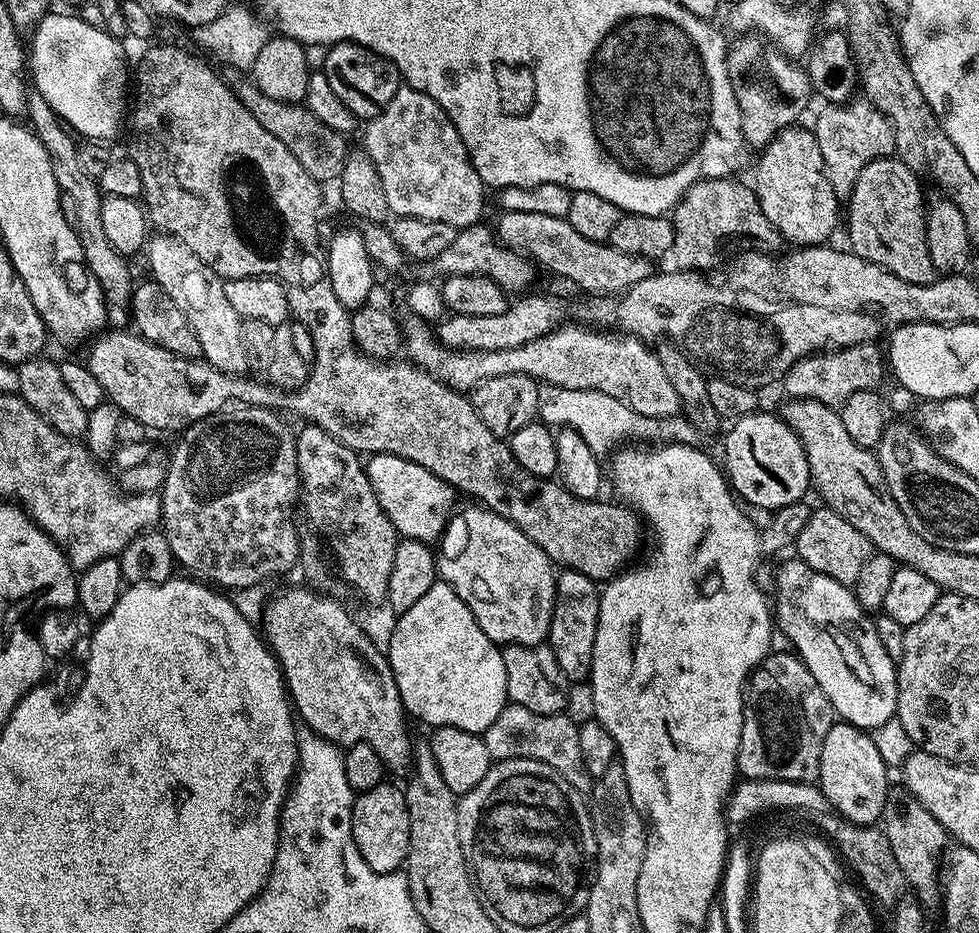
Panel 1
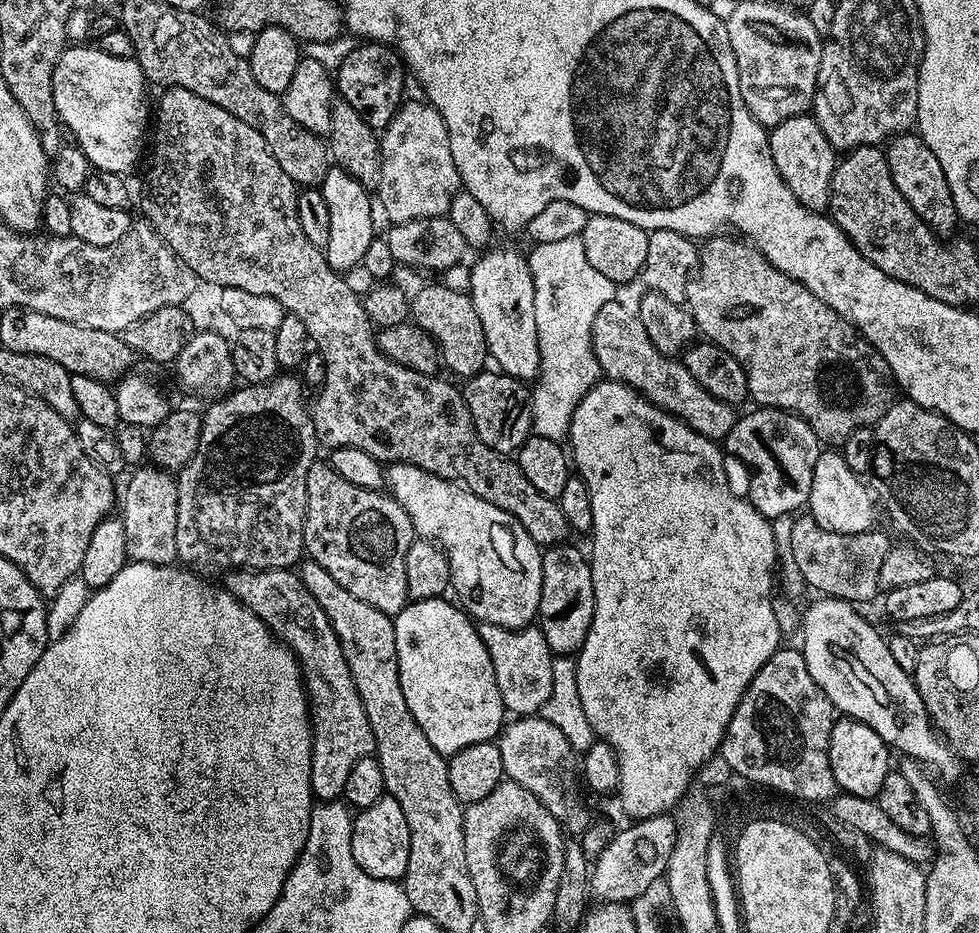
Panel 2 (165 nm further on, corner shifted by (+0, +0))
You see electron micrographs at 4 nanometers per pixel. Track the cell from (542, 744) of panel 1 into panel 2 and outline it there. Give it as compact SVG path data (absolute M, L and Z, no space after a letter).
M537 715L515 717L501 727L496 738L502 766L507 779L530 790L547 806L561 823L563 831L581 837L592 823L592 816L578 794L580 787L580 760L568 738L552 722Z

